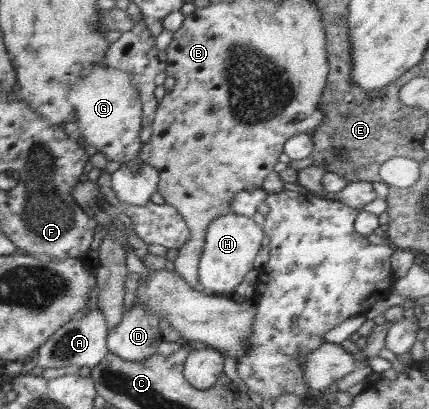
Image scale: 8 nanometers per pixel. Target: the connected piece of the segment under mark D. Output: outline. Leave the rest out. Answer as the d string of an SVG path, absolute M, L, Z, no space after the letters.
M136 299L133 306L124 311L120 325L107 331L107 348L114 355L130 362L147 359L158 351L163 341L160 319L148 313L146 307Z

